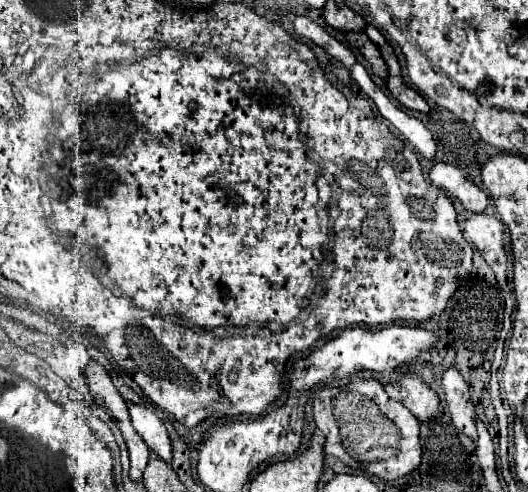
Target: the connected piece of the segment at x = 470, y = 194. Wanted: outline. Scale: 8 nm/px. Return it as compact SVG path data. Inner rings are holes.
M435 162L429 172L429 178L435 186L445 190L451 198L459 200L463 204L463 208L469 212L483 212L485 206L489 204L487 194L481 188L477 188L467 178L467 174L463 174L461 168L453 166L453 164Z

